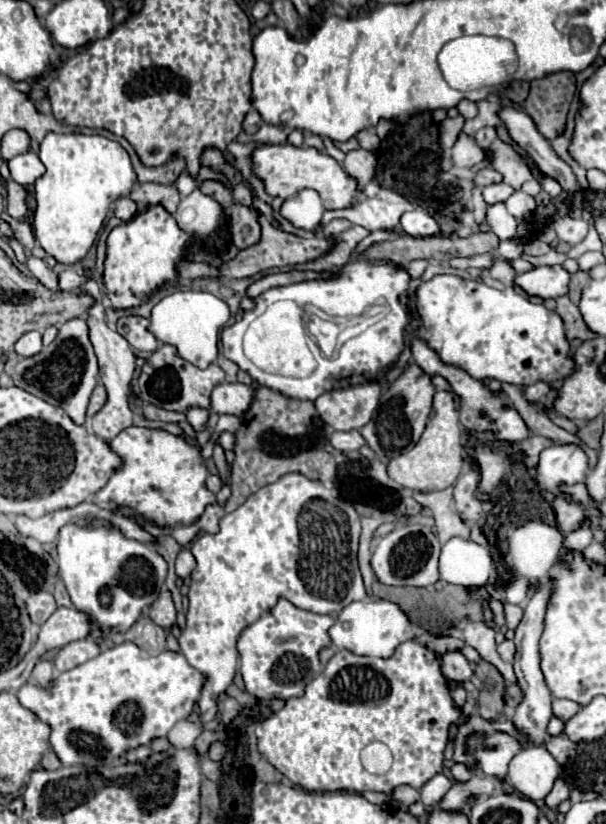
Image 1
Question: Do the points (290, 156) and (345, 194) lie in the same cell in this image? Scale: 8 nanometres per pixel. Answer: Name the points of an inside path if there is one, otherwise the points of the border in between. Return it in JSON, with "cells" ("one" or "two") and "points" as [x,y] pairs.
{"cells":"one","points":[[320,174]]}

